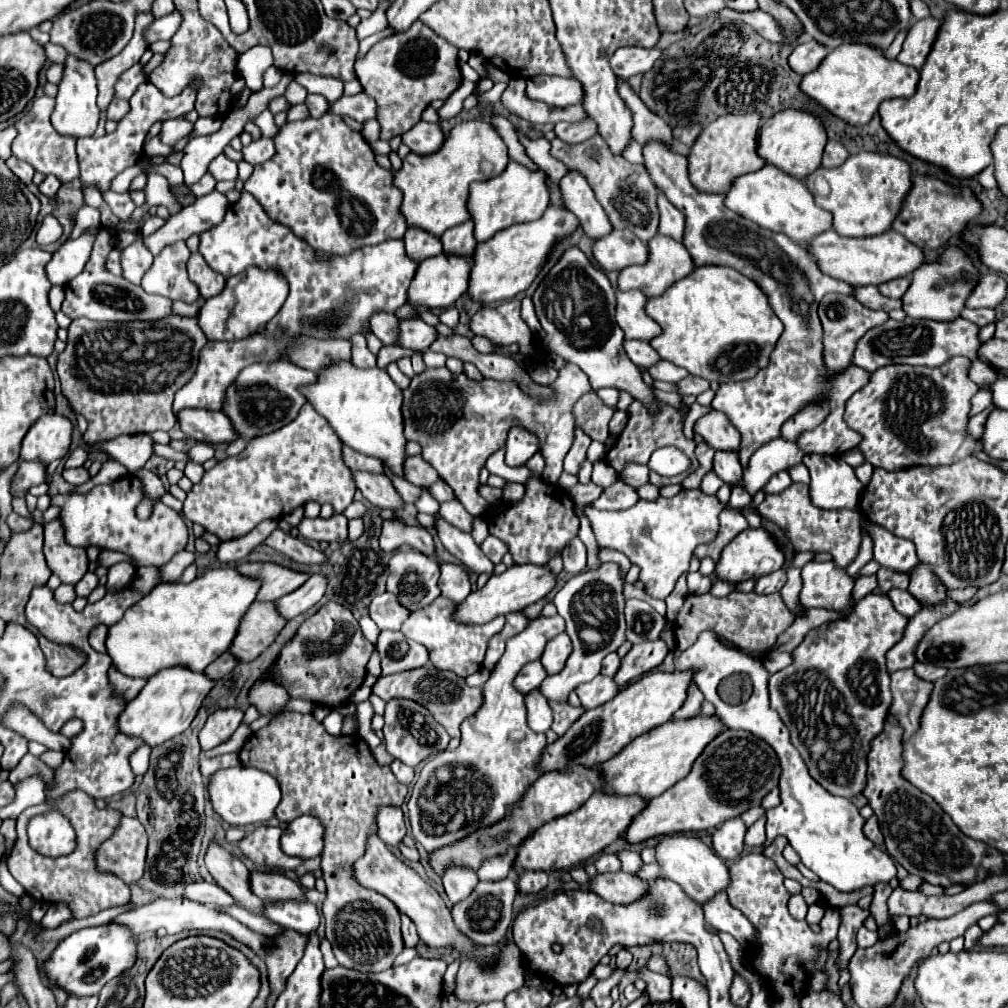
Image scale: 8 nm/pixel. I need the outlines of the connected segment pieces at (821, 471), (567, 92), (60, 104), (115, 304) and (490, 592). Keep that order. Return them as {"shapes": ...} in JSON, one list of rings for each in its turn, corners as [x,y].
{"shapes":[[[[805,454],[803,464],[809,468],[811,474],[809,488],[815,506],[827,510],[859,510],[863,484],[855,476],[855,470],[841,456]]],[[[533,76],[527,82],[527,94],[549,106],[575,106],[583,104],[583,86],[575,78],[561,76]]],[[[73,54],[67,56],[65,68],[63,68],[63,78],[59,82],[59,92],[57,92],[57,106],[51,114],[51,124],[59,134],[81,138],[81,136],[91,136],[97,128],[99,122],[99,108],[95,104],[97,98],[97,78],[95,78],[95,68],[93,64],[75,58]]],[[[99,226],[99,228],[89,228],[85,230],[95,236],[91,258],[85,266],[85,270],[67,284],[65,288],[65,300],[63,300],[63,312],[69,318],[79,318],[85,316],[89,320],[99,320],[99,322],[129,322],[129,320],[157,320],[163,316],[171,314],[171,300],[157,296],[157,294],[147,294],[141,286],[127,282],[123,276],[113,276],[109,274],[105,262],[109,252],[115,248],[117,238],[111,230]]],[[[515,564],[513,568],[507,568],[499,576],[491,576],[489,582],[481,588],[469,594],[465,602],[457,606],[455,618],[463,624],[485,624],[493,620],[499,614],[509,614],[515,610],[523,610],[531,604],[535,604],[539,598],[547,596],[557,586],[559,576],[549,570],[549,566],[537,566],[537,564]]]]}

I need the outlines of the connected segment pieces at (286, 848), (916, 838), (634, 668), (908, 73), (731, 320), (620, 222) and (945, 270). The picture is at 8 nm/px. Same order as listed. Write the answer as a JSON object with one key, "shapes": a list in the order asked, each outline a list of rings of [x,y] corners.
{"shapes":[[[[313,816],[295,818],[281,836],[281,850],[287,856],[311,860],[321,856],[323,850],[323,826]]],[[[889,716],[885,722],[885,730],[871,742],[871,752],[867,758],[867,788],[863,790],[863,796],[869,800],[869,806],[879,820],[887,852],[909,874],[915,874],[925,882],[939,886],[967,886],[983,878],[987,872],[1001,872],[1001,852],[993,848],[989,852],[989,846],[985,846],[985,842],[965,836],[951,820],[951,816],[945,814],[945,810],[941,810],[941,806],[931,796],[923,794],[911,782],[905,782],[905,778],[901,778],[905,766],[901,734],[903,730]]],[[[657,638],[653,642],[635,644],[629,650],[629,654],[623,658],[621,670],[615,674],[615,680],[619,682],[619,686],[625,686],[631,680],[641,678],[649,670],[657,668],[665,660],[667,652],[669,652],[669,648],[667,648],[667,644],[665,644],[663,638]]],[[[845,44],[837,46],[837,50],[831,50],[819,68],[805,74],[799,88],[839,120],[851,126],[865,126],[883,100],[895,96],[911,96],[915,92],[917,80],[919,72],[915,68],[903,66],[897,60],[883,58],[883,52],[873,50],[873,46]]],[[[695,266],[691,274],[677,280],[663,296],[647,300],[645,310],[663,328],[663,334],[651,340],[659,356],[709,382],[741,382],[757,376],[759,370],[767,368],[769,356],[783,332],[783,324],[773,312],[767,294],[753,280],[727,266]]],[[[599,134],[579,144],[567,144],[561,138],[553,138],[551,154],[553,158],[561,160],[569,170],[575,170],[587,178],[613,228],[633,230],[643,242],[649,242],[651,238],[657,236],[659,226],[657,198],[661,190],[651,180],[649,170],[643,164],[631,164],[623,156],[615,156]]],[[[947,246],[945,252],[939,256],[935,262],[925,262],[921,264],[913,276],[911,276],[911,286],[905,292],[903,300],[903,310],[911,318],[929,318],[929,320],[939,320],[939,322],[951,322],[959,318],[961,310],[965,308],[967,298],[975,290],[977,282],[981,278],[981,272],[975,268],[971,262],[969,254],[961,246]]]]}

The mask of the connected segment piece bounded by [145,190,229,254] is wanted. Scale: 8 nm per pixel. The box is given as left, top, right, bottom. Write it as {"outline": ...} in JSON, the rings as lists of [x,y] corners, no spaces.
{"outline":[[[213,190],[201,198],[197,198],[191,206],[183,208],[179,214],[171,216],[163,228],[159,228],[155,234],[145,238],[147,248],[151,254],[161,252],[163,246],[177,242],[177,240],[187,240],[193,234],[201,234],[221,222],[229,208],[229,200],[225,194]]]}

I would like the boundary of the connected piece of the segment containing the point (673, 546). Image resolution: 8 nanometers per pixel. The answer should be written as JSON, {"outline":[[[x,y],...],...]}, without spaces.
{"outline":[[[682,488],[677,496],[659,496],[653,502],[639,500],[633,508],[617,512],[605,512],[587,506],[585,514],[595,528],[595,538],[599,546],[623,552],[633,564],[641,568],[641,582],[645,584],[645,590],[649,590],[649,596],[665,600],[673,590],[677,578],[689,570],[693,550],[701,542],[711,542],[715,538],[719,526],[717,516],[721,510],[723,504],[715,496],[703,494],[699,488]]]}

